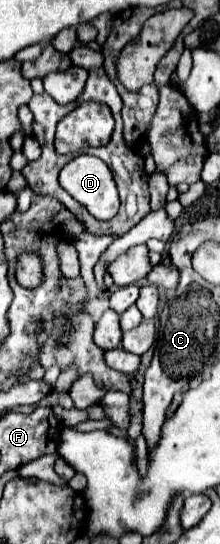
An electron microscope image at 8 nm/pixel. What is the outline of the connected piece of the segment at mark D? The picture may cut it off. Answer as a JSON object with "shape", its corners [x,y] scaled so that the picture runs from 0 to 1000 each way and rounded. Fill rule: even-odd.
{"shape":[[[355,285],[336,289],[318,300],[291,303],[291,311],[273,314],[273,340],[282,347],[300,347],[364,377],[382,377],[436,403],[509,403],[536,392],[536,351],[509,329],[509,314],[491,311],[491,303],[418,285]]]}

